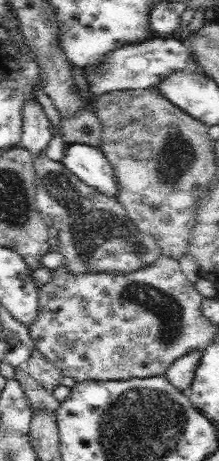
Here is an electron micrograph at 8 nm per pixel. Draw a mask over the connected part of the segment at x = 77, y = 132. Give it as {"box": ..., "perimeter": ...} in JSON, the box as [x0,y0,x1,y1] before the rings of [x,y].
{"box":[59,109,102,147],"perimeter":[[[88,109],[76,112],[74,116],[64,118],[60,115],[59,132],[63,134],[63,140],[67,144],[89,144],[90,146],[100,147],[102,138],[102,123],[94,111]]]}

